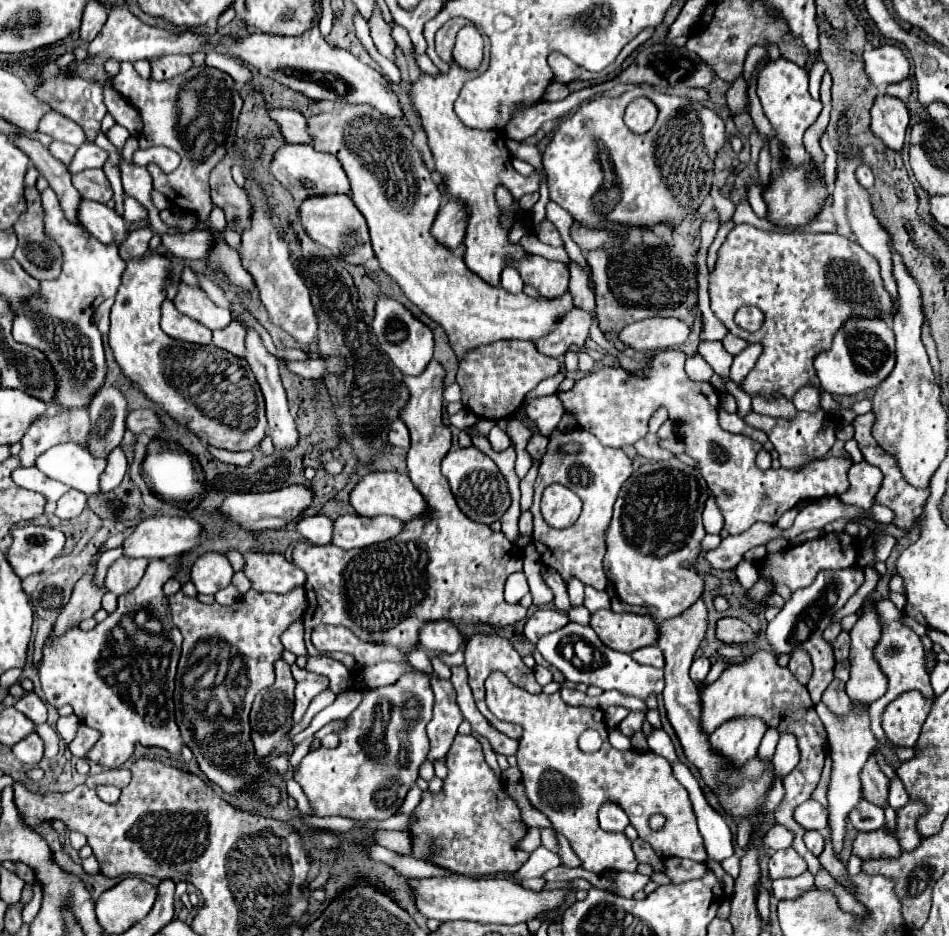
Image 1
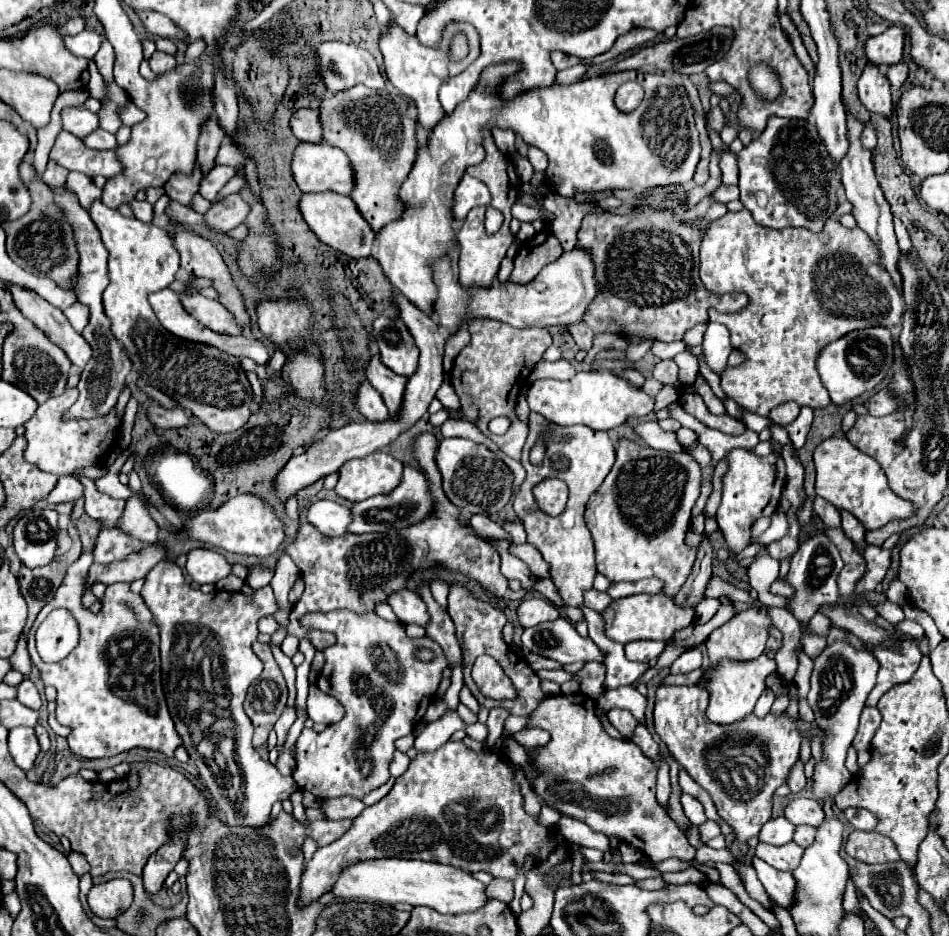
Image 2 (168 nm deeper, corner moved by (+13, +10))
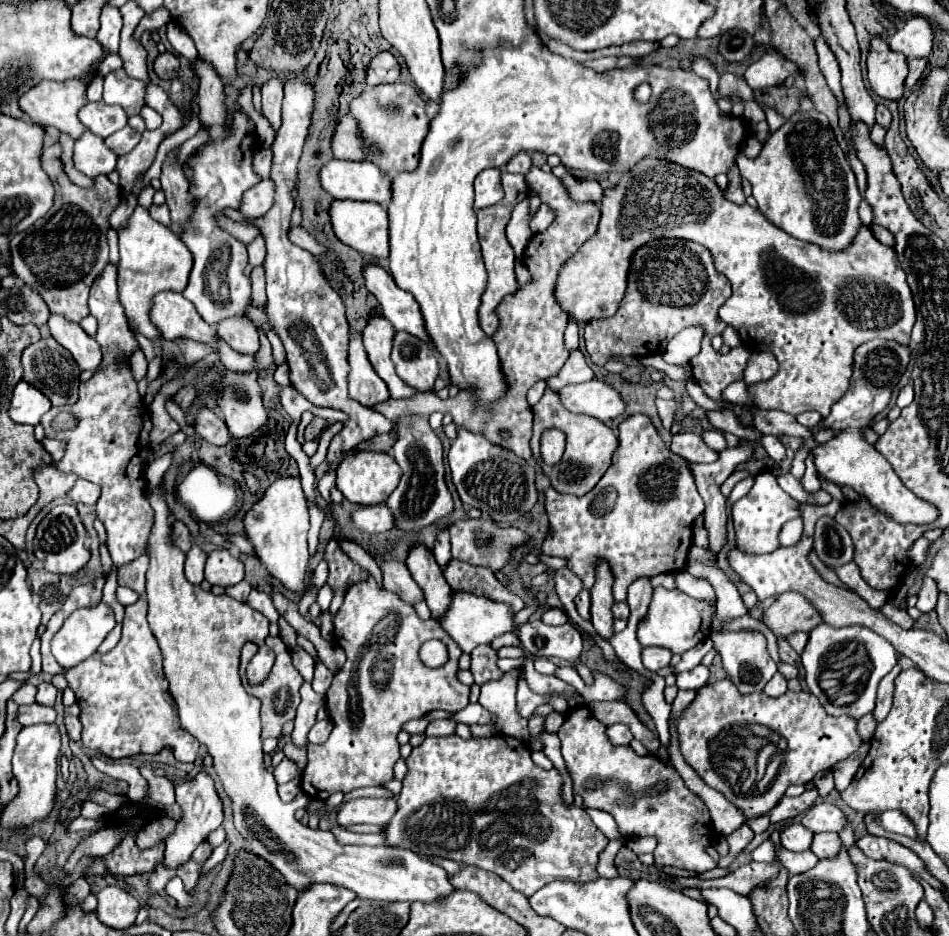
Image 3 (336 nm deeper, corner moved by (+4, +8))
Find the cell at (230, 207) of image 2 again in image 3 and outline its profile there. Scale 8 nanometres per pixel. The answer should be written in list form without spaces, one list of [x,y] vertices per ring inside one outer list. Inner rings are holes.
[[[265,179],[265,181],[257,183],[257,187],[251,187],[249,191],[243,193],[239,213],[249,219],[257,219],[257,217],[265,215],[271,205],[273,205],[273,183],[269,179]]]

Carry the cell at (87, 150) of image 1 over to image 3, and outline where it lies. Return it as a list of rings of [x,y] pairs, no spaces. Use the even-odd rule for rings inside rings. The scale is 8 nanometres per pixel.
[[[125,127],[125,129],[109,135],[109,137],[105,139],[105,145],[107,145],[113,153],[117,153],[117,155],[125,155],[125,153],[129,153],[129,151],[139,143],[139,139],[141,139],[141,133],[133,131],[131,127]]]

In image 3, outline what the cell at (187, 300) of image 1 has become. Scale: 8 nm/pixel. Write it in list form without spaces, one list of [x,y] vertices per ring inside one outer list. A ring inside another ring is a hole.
[[[235,315],[221,319],[219,323],[215,323],[215,329],[235,351],[249,355],[255,355],[259,351],[259,333],[249,317]]]

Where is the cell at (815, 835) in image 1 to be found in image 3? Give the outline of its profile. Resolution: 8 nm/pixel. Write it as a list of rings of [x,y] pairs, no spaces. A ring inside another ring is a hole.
[[[815,833],[813,835],[813,843],[811,843],[811,851],[823,859],[823,857],[833,857],[837,855],[837,851],[841,849],[841,839],[837,833]]]

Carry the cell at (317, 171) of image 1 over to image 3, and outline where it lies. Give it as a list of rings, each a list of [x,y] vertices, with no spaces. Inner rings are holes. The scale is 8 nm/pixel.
[[[331,159],[319,173],[321,187],[335,199],[389,203],[391,177],[369,161]]]

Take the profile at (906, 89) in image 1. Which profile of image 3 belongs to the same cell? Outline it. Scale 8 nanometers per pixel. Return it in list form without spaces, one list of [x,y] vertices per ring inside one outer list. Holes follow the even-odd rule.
[[[909,59],[907,65],[909,65],[909,75],[905,79],[905,87],[911,89],[921,79],[921,75],[925,71],[925,65],[927,65],[927,59]]]

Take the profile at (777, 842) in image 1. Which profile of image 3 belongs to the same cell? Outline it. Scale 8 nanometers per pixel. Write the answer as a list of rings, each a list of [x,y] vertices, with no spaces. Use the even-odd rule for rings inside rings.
[[[793,821],[781,831],[781,845],[789,851],[807,851],[809,843],[813,839],[813,833],[807,831],[801,823]]]

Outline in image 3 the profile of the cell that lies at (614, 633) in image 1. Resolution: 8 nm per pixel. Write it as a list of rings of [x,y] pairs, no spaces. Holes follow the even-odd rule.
[[[657,587],[653,591],[647,615],[637,625],[637,641],[641,643],[641,647],[657,645],[657,647],[667,647],[673,653],[681,655],[687,649],[695,647],[699,641],[703,641],[707,635],[711,635],[709,615],[711,615],[711,605],[709,603],[695,601],[679,589],[669,591],[669,589]]]

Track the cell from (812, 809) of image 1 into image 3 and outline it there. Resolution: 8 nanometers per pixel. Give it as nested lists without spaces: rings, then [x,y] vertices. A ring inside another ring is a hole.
[[[817,803],[801,815],[801,825],[813,833],[821,831],[841,831],[847,823],[845,815],[831,803]]]

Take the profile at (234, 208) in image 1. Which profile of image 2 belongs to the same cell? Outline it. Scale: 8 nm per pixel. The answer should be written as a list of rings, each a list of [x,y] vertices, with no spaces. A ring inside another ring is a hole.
[[[212,115],[208,121],[204,121],[204,127],[202,127],[200,139],[198,139],[198,165],[202,167],[204,175],[214,167],[214,157],[216,157],[218,147],[224,137],[226,137],[224,127],[216,121],[216,115]]]

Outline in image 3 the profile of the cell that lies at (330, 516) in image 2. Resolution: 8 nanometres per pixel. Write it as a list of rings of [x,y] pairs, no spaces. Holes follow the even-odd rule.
[[[383,503],[359,507],[351,513],[351,523],[365,533],[383,533],[393,527],[393,515],[389,515],[389,509]]]

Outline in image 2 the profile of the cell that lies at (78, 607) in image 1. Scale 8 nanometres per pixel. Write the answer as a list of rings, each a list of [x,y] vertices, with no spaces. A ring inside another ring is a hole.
[[[148,545],[142,547],[140,553],[132,553],[130,559],[116,561],[112,565],[100,565],[94,563],[88,573],[88,587],[92,587],[94,581],[102,581],[106,585],[110,583],[132,583],[136,579],[142,579],[156,563],[166,559],[166,549],[162,545]]]

